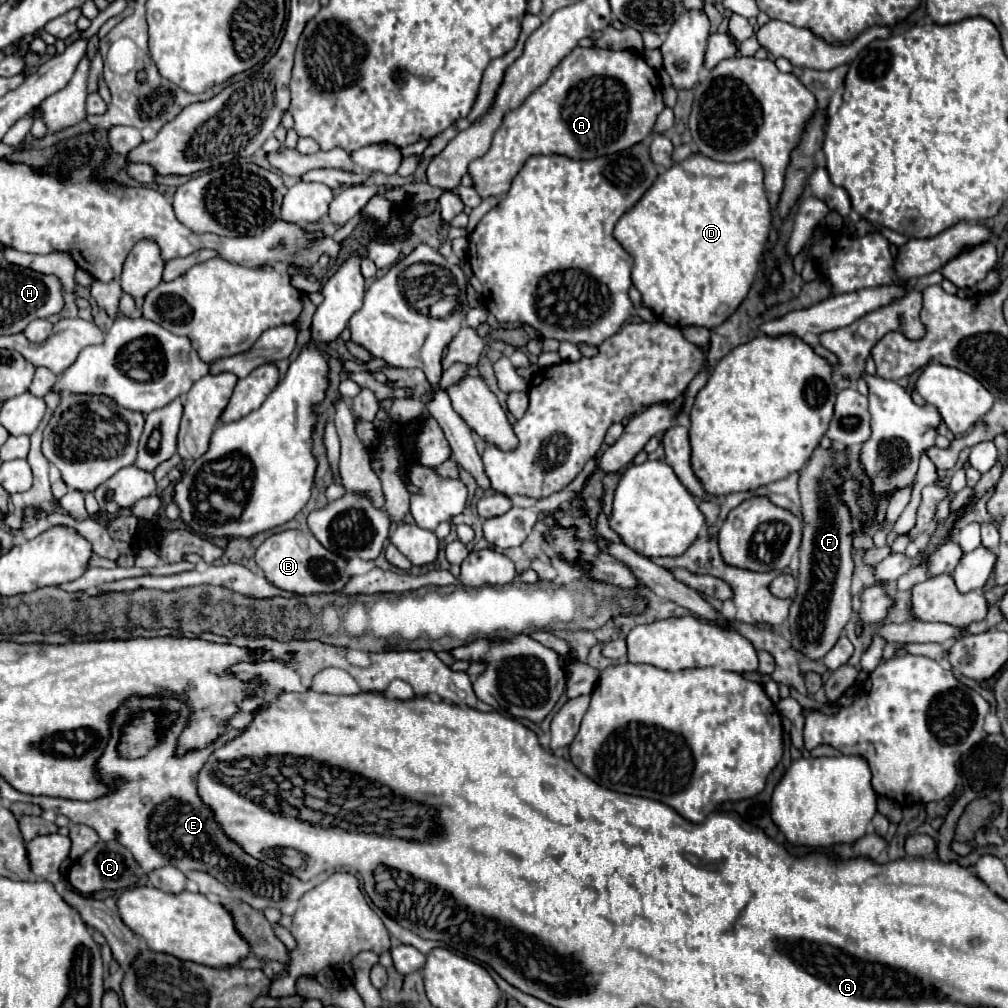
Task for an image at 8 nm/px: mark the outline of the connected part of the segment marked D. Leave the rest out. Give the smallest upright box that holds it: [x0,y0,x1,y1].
[614,152,772,328]

